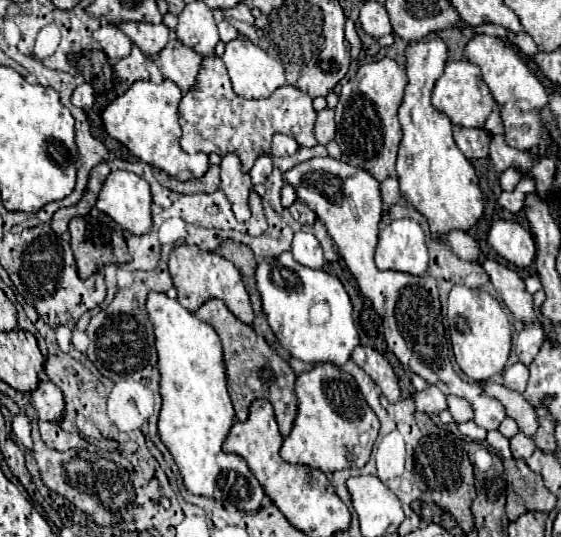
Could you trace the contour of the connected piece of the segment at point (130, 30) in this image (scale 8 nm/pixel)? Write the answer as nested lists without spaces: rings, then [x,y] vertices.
[[[121,22],[117,24],[131,40],[133,44],[143,50],[147,58],[153,58],[167,46],[169,42],[169,28],[165,24],[149,24],[149,22]]]

